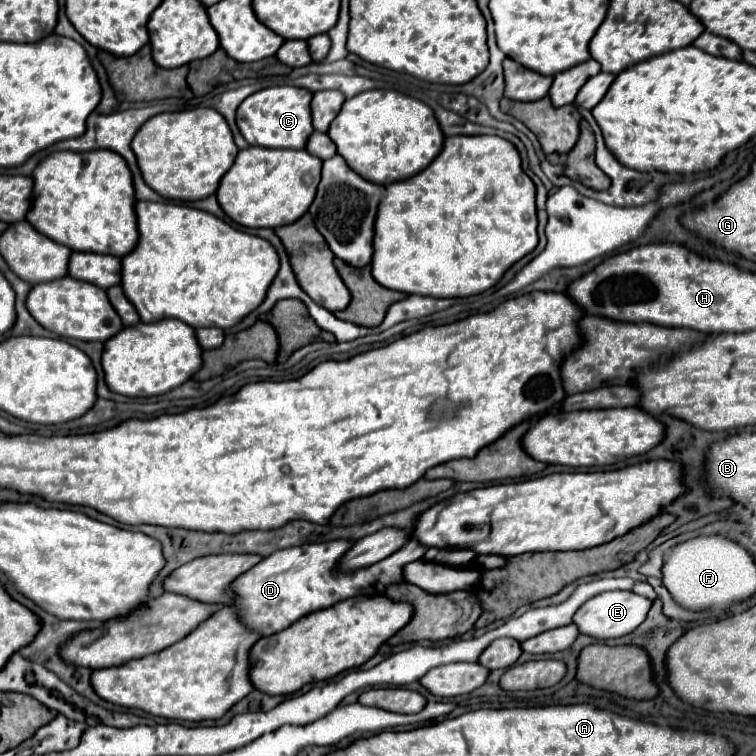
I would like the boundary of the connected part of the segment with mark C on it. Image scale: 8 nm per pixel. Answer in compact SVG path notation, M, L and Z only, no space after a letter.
M269 86L247 96L237 108L237 126L243 138L251 146L265 148L305 148L307 138L313 132L311 124L311 102L313 94L297 86Z

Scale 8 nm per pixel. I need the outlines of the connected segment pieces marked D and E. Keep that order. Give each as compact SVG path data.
M329 540L277 550L231 584L233 592L237 594L233 606L239 608L241 618L249 628L259 632L261 636L271 636L285 630L299 618L323 608L331 608L333 604L357 596L359 592L383 594L389 584L397 584L403 580L403 568L409 562L421 560L427 552L425 544L417 544L417 540L411 540L409 544L405 544L405 548L377 564L353 572L343 572L337 564L341 556L351 550L351 546L353 540Z
M621 590L605 592L605 594L599 594L595 598L589 598L579 608L579 612L573 616L573 624L579 628L581 634L587 634L587 636L597 638L597 640L619 638L619 636L633 632L645 620L649 608L651 608L651 600L647 600L645 596L639 596L635 592L621 592Z

